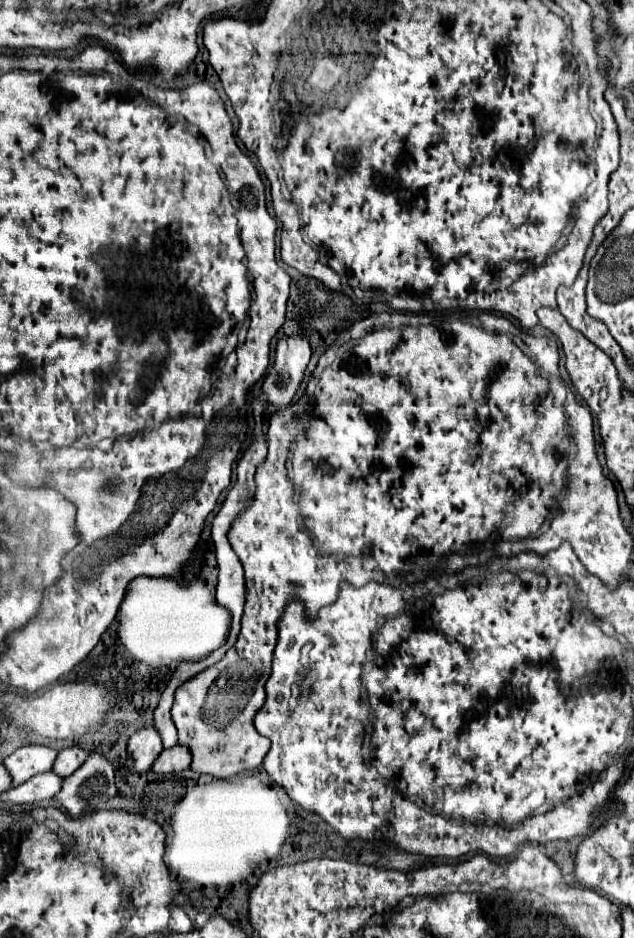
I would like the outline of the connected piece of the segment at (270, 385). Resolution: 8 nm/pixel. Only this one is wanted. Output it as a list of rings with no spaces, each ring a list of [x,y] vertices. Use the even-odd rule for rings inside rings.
[[[300,335],[284,337],[278,341],[274,371],[270,371],[262,383],[262,393],[270,405],[274,405],[276,409],[290,405],[304,381],[310,355],[310,345]]]

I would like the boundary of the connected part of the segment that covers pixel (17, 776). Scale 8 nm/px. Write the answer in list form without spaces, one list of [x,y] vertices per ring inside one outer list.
[[[24,745],[4,759],[4,767],[12,777],[12,787],[22,785],[38,773],[52,769],[58,751],[44,745]]]

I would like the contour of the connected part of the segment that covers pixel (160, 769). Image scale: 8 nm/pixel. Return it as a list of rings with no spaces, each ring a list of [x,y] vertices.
[[[176,745],[174,749],[166,749],[160,753],[160,757],[152,765],[152,771],[156,775],[172,775],[188,767],[190,767],[190,751],[182,749],[182,745]]]

